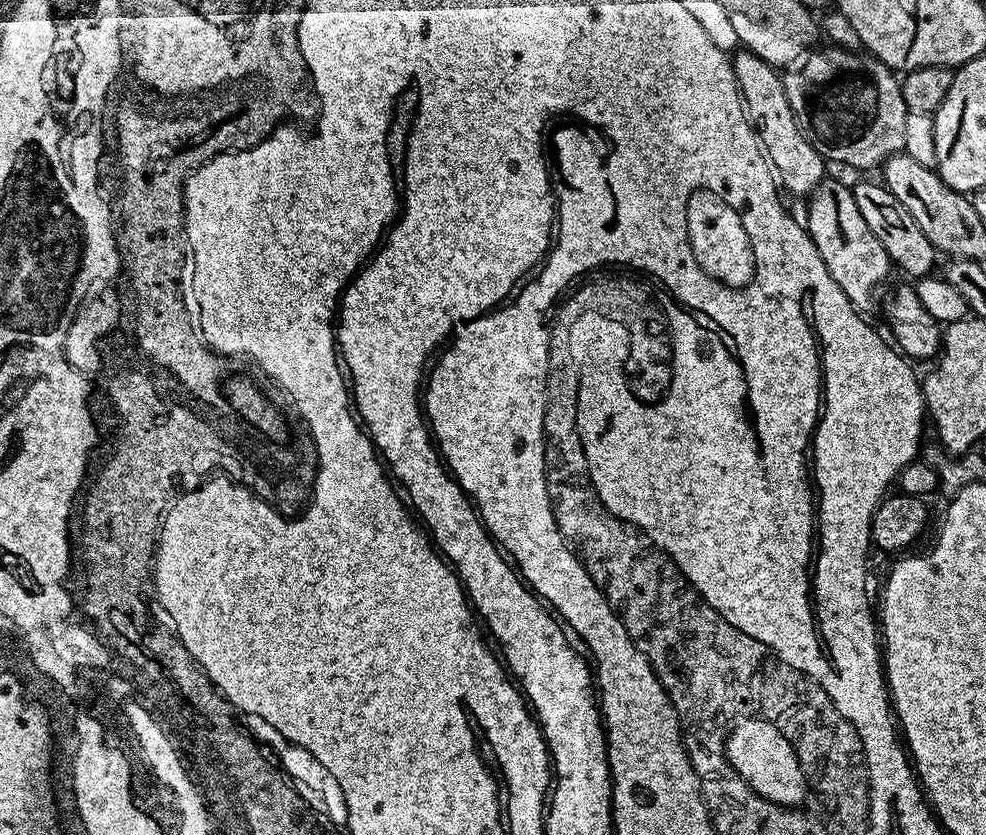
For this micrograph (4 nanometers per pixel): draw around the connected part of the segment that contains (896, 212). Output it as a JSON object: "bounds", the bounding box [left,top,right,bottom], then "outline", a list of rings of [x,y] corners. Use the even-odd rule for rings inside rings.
{"bounds":[851,183,938,278],"outline":[[[853,183],[851,192],[863,221],[867,223],[874,237],[882,242],[886,254],[889,255],[891,263],[897,269],[900,267],[906,275],[912,276],[908,278],[926,276],[935,269],[932,267],[936,264],[938,253],[930,242],[930,238],[926,238],[926,234],[922,234],[922,226],[918,226],[918,222],[914,222],[914,218],[910,218],[906,206],[902,206],[902,202],[898,202],[898,198],[894,198],[894,194],[890,194],[890,190],[885,188],[883,183]]]}

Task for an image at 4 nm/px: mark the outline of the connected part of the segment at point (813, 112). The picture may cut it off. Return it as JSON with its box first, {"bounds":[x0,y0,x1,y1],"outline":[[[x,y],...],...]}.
{"bounds":[783,46,909,169],"outline":[[[835,46],[825,47],[809,51],[799,63],[783,73],[786,99],[793,111],[794,122],[810,146],[824,157],[825,161],[837,160],[848,168],[879,169],[884,161],[904,151],[909,111],[902,98],[900,80],[892,69],[871,54]]]}

